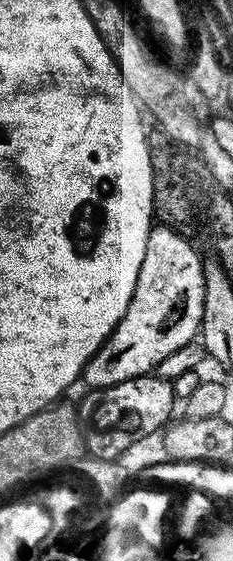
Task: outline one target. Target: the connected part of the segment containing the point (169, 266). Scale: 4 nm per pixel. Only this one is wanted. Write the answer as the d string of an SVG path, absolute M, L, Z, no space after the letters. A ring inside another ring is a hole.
M155 225L152 226L149 237L145 241L145 261L141 261L141 269L139 270L139 276L137 277L137 285L133 289L133 297L129 301L129 305L125 309L125 313L121 317L121 321L115 326L115 331L103 342L102 347L96 351L95 356L91 358L88 363L83 367L83 374L81 376L82 382L87 382L91 389L102 389L104 387L112 387L113 385L121 385L121 381L129 381L133 377L138 375L146 375L155 367L158 363L166 361L170 355L178 353L182 347L187 347L191 342L196 342L197 336L200 334L200 327L202 325L203 315L203 302L205 301L206 293L206 281L204 279L205 269L203 269L203 263L199 260L199 255L178 235L176 228L171 225Z

